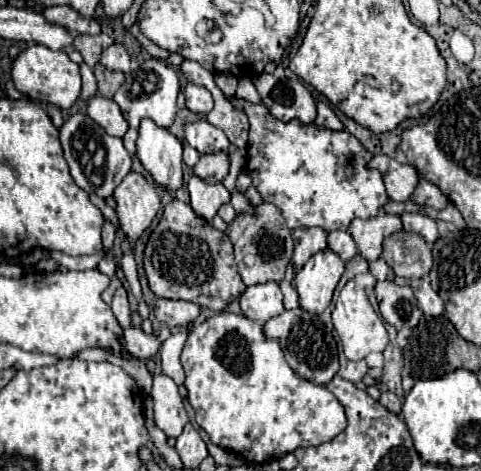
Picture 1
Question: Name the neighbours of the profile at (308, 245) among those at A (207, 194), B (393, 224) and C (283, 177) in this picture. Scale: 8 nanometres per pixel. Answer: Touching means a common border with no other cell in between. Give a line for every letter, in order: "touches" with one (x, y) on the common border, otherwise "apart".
A: apart
B: apart
C: touches (311, 227)

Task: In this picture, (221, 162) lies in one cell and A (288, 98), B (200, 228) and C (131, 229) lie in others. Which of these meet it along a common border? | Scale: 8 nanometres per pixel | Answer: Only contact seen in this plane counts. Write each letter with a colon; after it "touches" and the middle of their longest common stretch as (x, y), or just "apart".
A: apart
B: apart
C: apart

